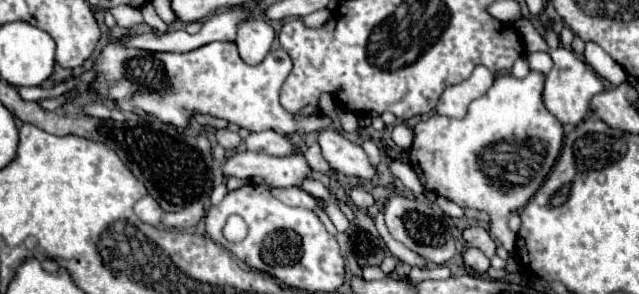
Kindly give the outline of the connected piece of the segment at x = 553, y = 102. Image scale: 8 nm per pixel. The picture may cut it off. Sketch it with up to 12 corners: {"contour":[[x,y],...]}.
{"contour":[[549,49],[543,103],[577,125],[601,79],[571,49]]}

